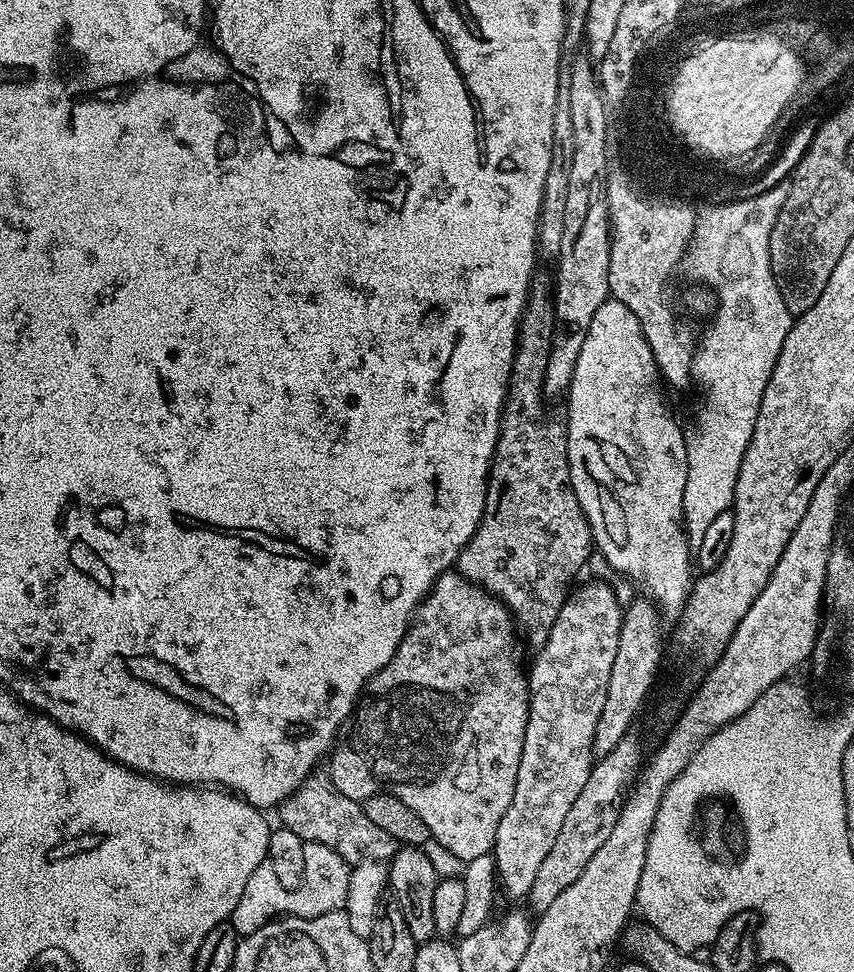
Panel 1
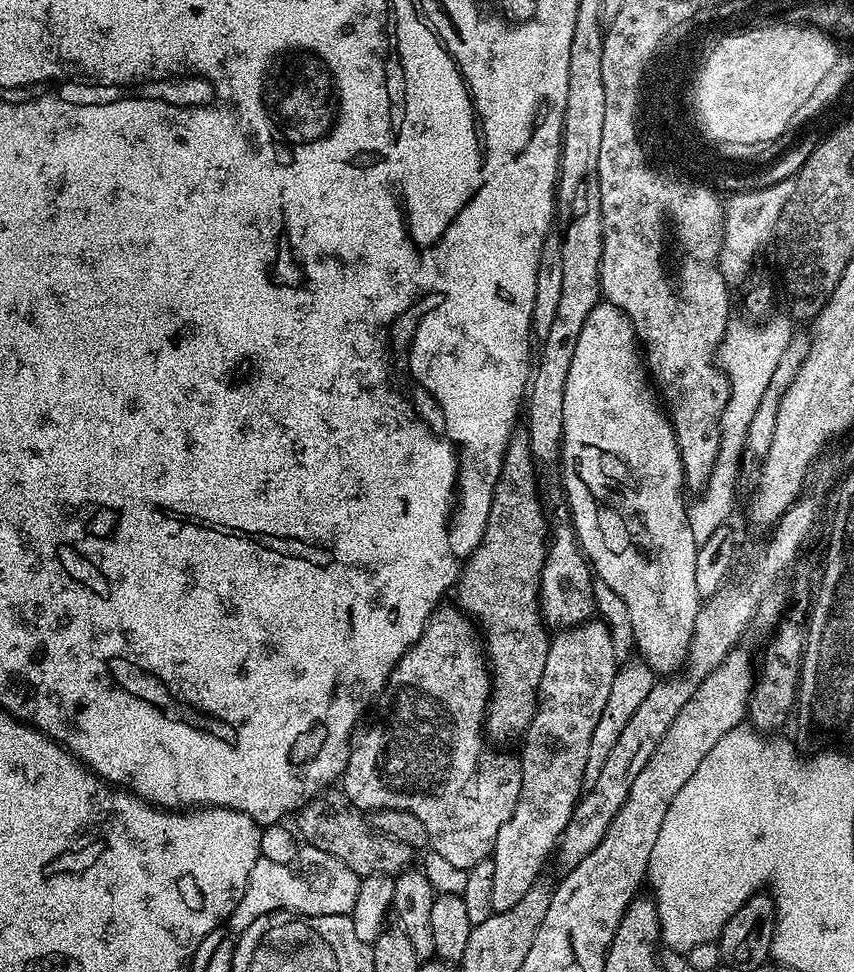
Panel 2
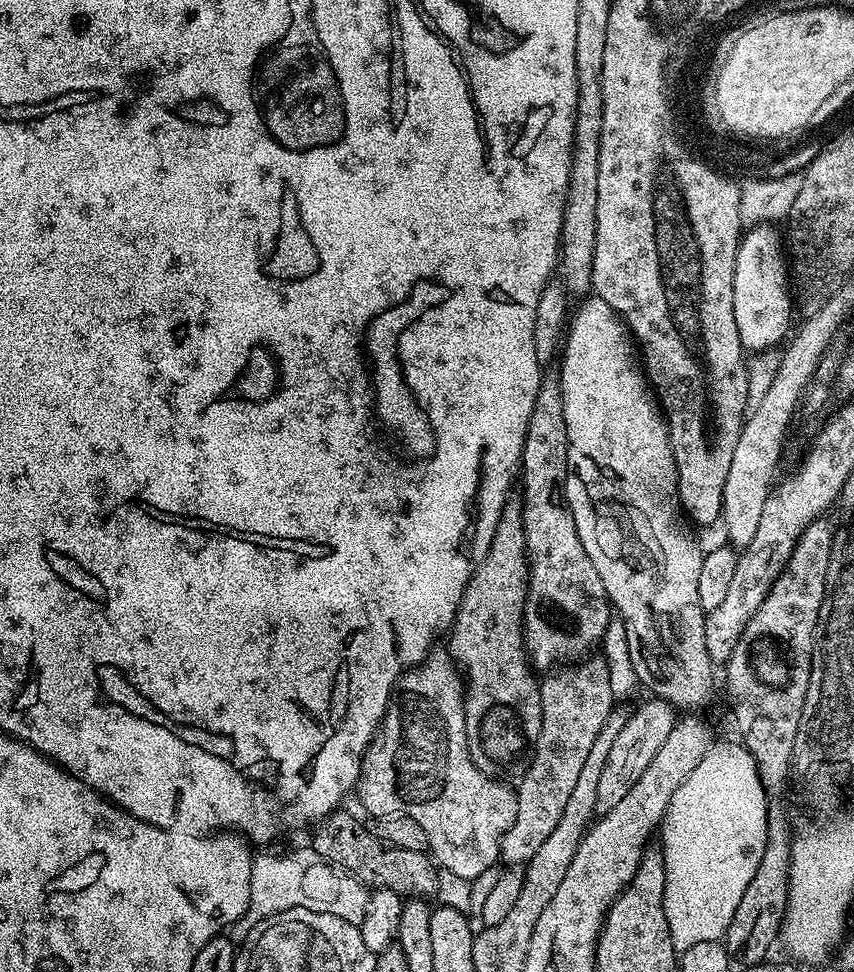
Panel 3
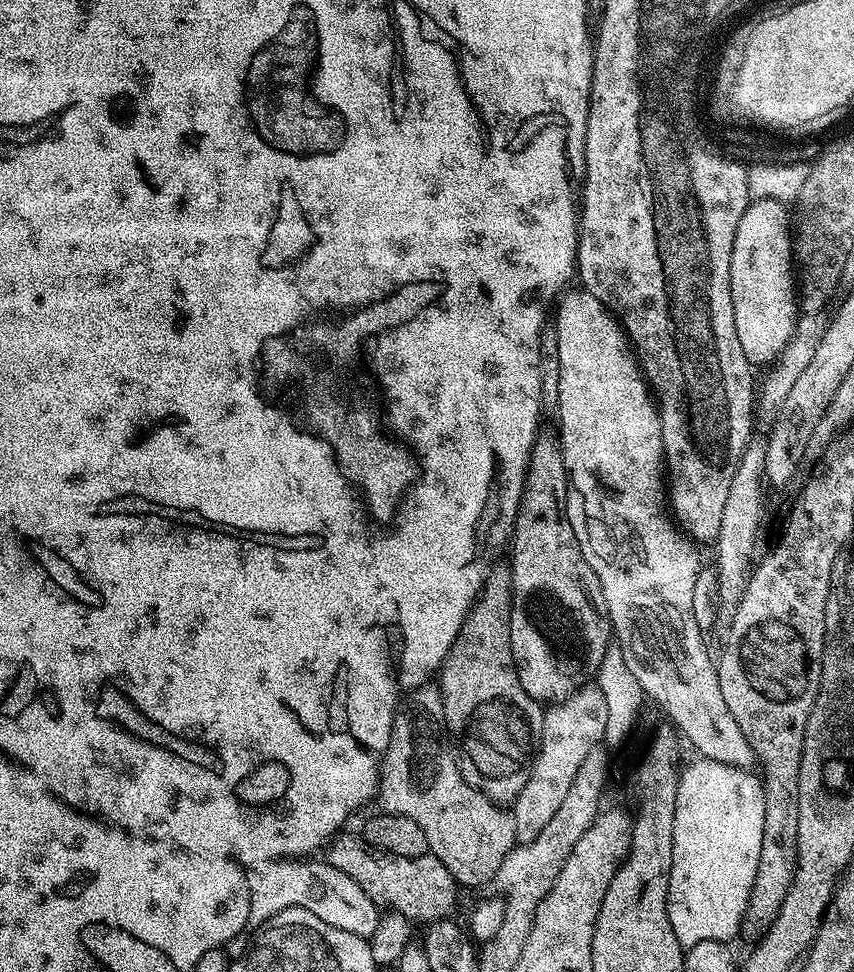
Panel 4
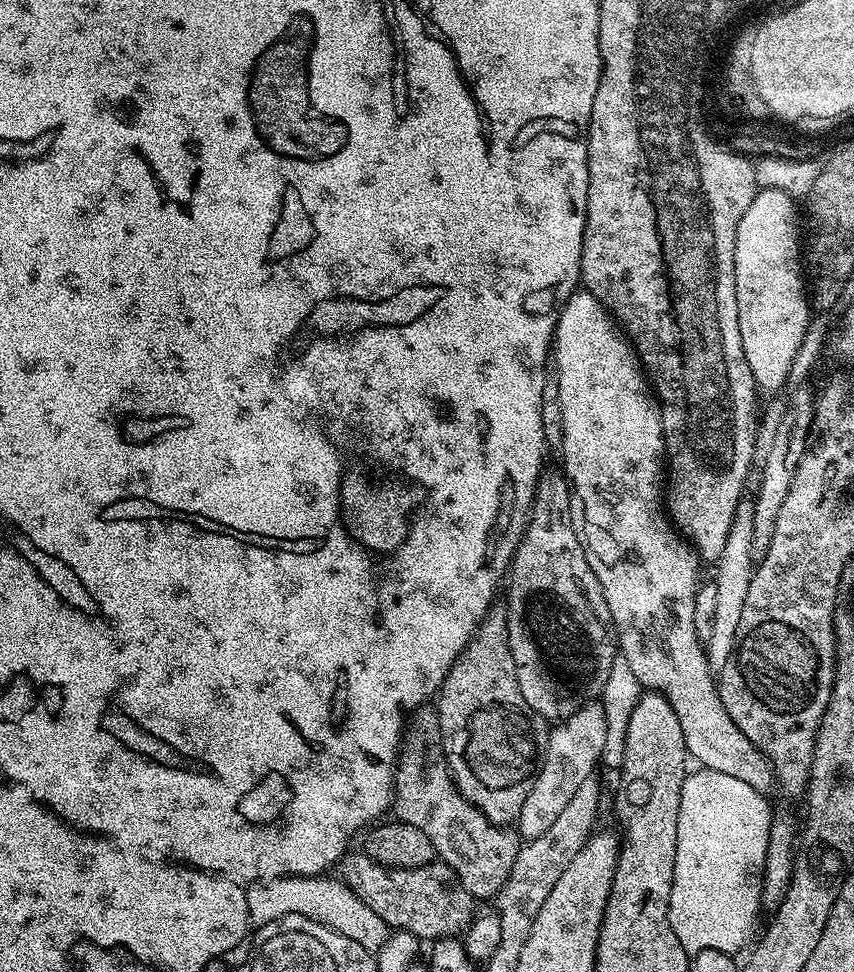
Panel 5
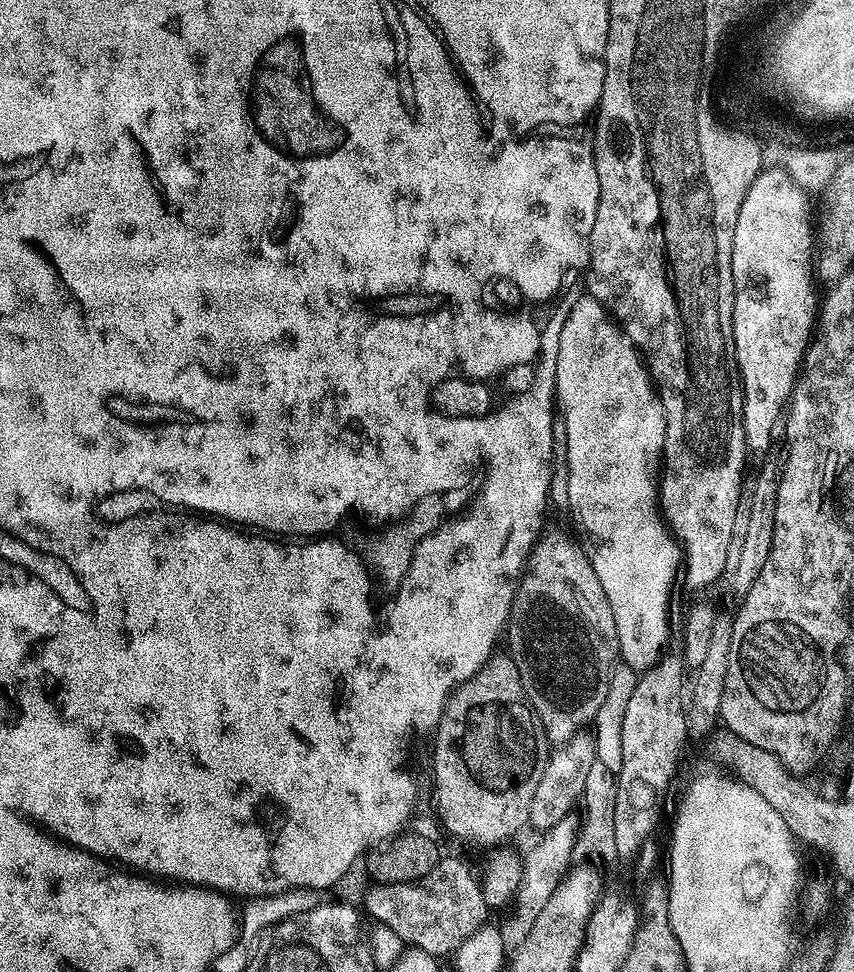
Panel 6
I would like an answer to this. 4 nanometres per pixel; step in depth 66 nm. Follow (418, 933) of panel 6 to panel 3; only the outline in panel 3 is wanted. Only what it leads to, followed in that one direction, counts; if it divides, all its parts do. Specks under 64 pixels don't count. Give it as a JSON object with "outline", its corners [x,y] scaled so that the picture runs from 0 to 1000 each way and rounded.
{"outline":[[[403,834],[389,835],[369,849],[370,857],[363,864],[363,870],[371,879],[397,893],[404,893],[432,915],[451,914],[482,924],[506,924],[511,918],[513,893],[501,877],[471,874],[450,868],[438,862],[425,847],[420,848],[410,836]]]}

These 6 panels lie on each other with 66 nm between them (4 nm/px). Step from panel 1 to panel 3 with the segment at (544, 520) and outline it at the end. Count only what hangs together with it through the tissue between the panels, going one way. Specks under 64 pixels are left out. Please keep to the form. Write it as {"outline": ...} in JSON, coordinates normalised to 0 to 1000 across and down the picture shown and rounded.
{"outline":[[[596,516],[588,525],[588,533],[583,537],[583,545],[576,555],[576,561],[566,576],[556,581],[555,587],[548,594],[548,602],[541,611],[541,619],[534,629],[534,637],[527,647],[526,663],[522,664],[523,671],[528,675],[529,680],[534,682],[539,688],[542,699],[546,701],[543,709],[543,738],[546,739],[546,759],[548,760],[548,775],[553,777],[553,783],[557,785],[557,789],[564,791],[566,794],[573,796],[590,796],[585,794],[600,794],[612,791],[618,783],[623,781],[628,764],[630,763],[630,755],[635,751],[635,718],[632,717],[632,700],[625,690],[617,671],[614,669],[614,620],[616,619],[616,611],[618,610],[618,567],[616,566],[616,553],[614,552],[614,532],[611,523],[608,517]]]}

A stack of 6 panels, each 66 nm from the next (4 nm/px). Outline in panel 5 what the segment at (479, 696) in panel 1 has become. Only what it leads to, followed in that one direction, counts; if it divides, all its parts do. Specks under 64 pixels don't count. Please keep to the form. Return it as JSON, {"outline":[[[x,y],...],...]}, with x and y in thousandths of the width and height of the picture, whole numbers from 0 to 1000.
{"outline":[[[493,726],[481,734],[480,740],[477,742],[475,748],[471,754],[468,762],[468,772],[464,780],[464,801],[461,803],[461,840],[463,843],[472,844],[474,848],[480,850],[489,850],[489,854],[494,854],[494,858],[499,858],[499,862],[504,862],[504,866],[508,870],[512,882],[519,888],[526,889],[537,901],[541,912],[552,920],[559,927],[571,926],[584,923],[585,917],[590,908],[595,906],[597,895],[602,891],[602,887],[607,883],[611,871],[611,861],[603,851],[600,850],[582,850],[576,848],[569,837],[564,837],[562,831],[557,831],[554,827],[543,821],[543,818],[535,813],[534,808],[529,806],[529,793],[525,791],[525,782],[520,778],[520,760],[515,754],[515,736],[512,735],[509,727]]]}

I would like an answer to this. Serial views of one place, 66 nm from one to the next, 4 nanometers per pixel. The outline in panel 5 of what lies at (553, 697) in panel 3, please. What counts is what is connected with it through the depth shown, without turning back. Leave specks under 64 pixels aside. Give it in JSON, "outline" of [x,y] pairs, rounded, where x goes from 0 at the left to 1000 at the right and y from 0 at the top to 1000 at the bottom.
{"outline":[[[690,722],[678,728],[671,737],[652,744],[642,754],[642,772],[637,775],[628,803],[611,825],[611,833],[607,841],[607,855],[615,865],[629,864],[644,854],[652,843],[667,826],[667,821],[677,814],[677,809],[694,797],[697,788],[704,785],[704,778],[710,767],[710,735],[703,722]]]}

